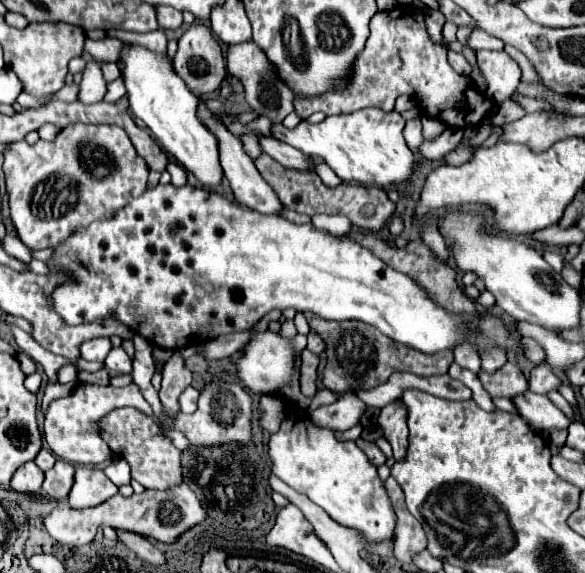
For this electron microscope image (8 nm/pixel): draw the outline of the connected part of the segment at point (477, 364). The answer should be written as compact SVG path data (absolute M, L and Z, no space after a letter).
M460 344L454 350L454 362L474 373L478 373L481 368L481 360L470 344Z

